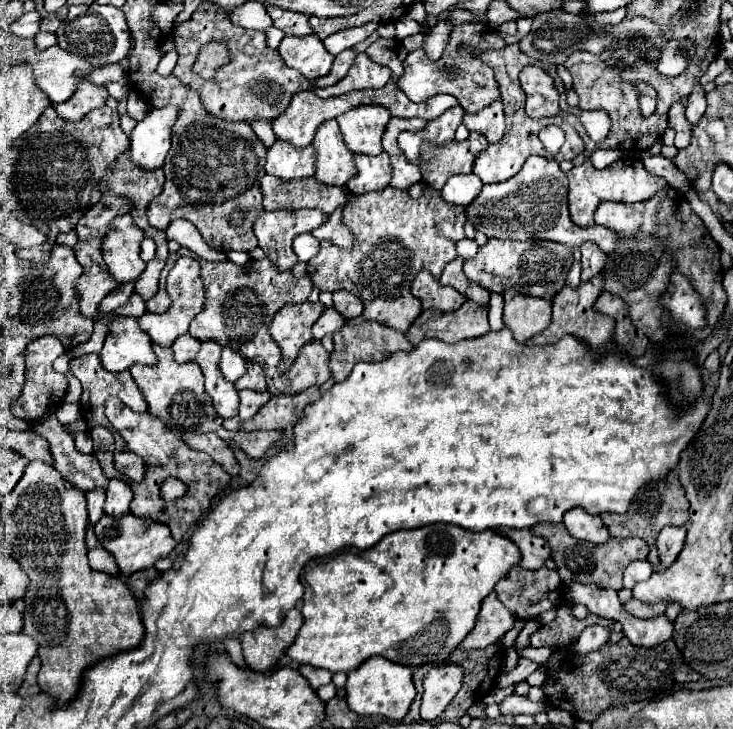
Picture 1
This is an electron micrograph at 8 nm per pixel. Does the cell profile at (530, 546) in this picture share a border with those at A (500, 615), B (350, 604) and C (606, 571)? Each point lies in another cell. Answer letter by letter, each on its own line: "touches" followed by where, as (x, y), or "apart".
A: apart
B: touches (512, 541)
C: touches (543, 538)

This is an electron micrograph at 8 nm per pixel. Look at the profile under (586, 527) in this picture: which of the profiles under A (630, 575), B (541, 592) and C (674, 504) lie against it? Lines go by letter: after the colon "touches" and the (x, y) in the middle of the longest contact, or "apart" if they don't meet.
A: apart
B: apart
C: touches (605, 525)

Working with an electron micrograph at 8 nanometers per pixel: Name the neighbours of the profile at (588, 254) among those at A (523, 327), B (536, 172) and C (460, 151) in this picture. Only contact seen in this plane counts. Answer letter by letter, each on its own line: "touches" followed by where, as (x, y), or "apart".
A: apart
B: touches (596, 245)
C: apart

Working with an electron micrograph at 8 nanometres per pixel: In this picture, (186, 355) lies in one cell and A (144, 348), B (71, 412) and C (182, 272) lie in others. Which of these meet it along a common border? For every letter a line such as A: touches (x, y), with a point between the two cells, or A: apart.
A: apart
B: apart
C: touches (178, 337)

